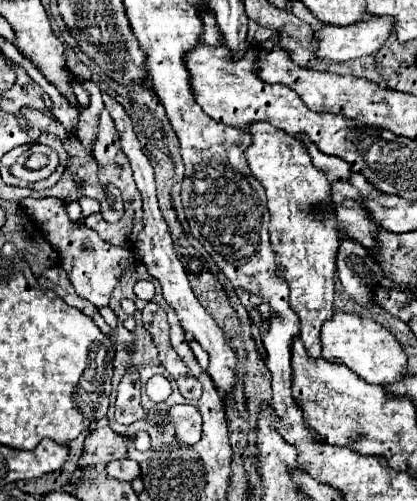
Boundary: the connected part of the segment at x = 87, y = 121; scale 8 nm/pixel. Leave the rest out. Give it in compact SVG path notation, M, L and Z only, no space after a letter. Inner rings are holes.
M86 80L86 82L82 82L82 84L84 84L84 86L88 88L88 92L92 94L92 104L90 104L86 110L80 112L80 122L78 122L76 134L78 134L80 142L88 148L88 146L94 144L94 138L96 138L96 134L94 134L94 130L96 130L96 116L98 116L100 110L104 108L104 102L102 102L102 92L100 92L98 84L94 84L92 80Z

